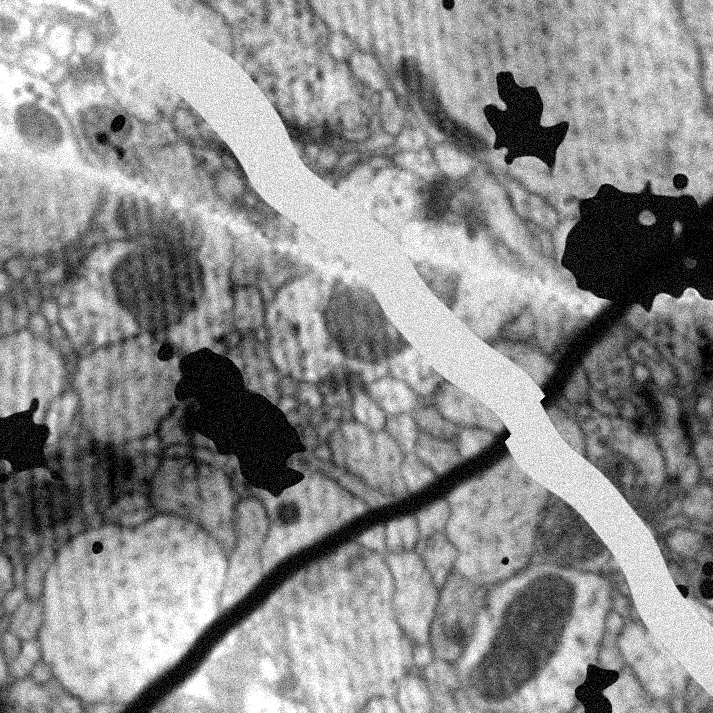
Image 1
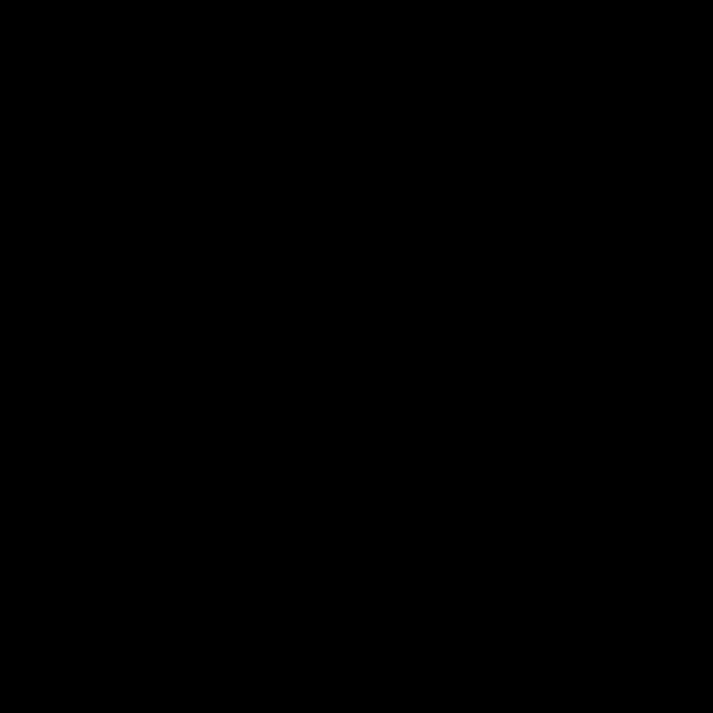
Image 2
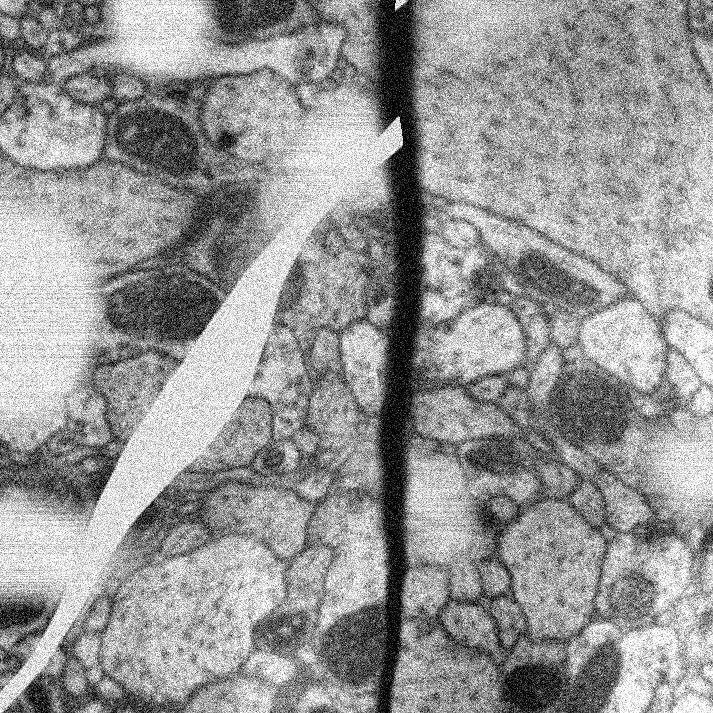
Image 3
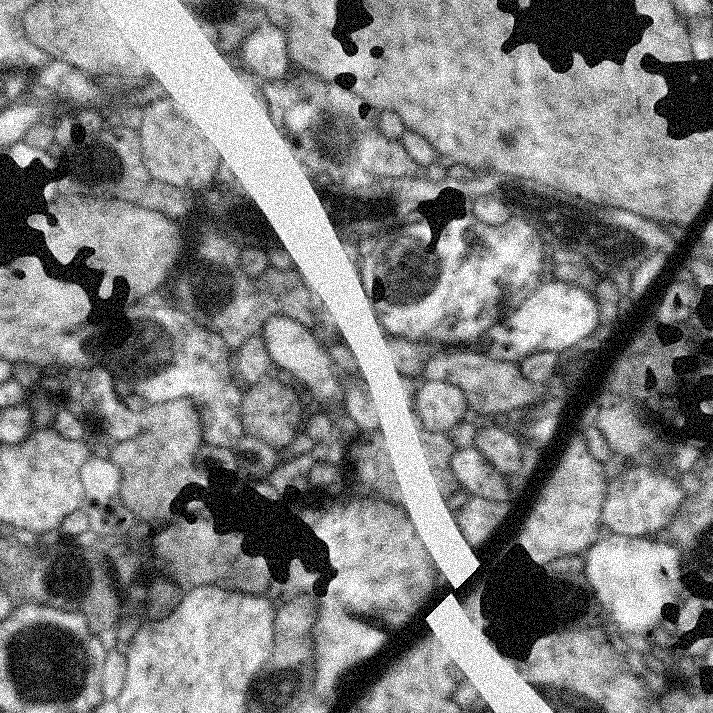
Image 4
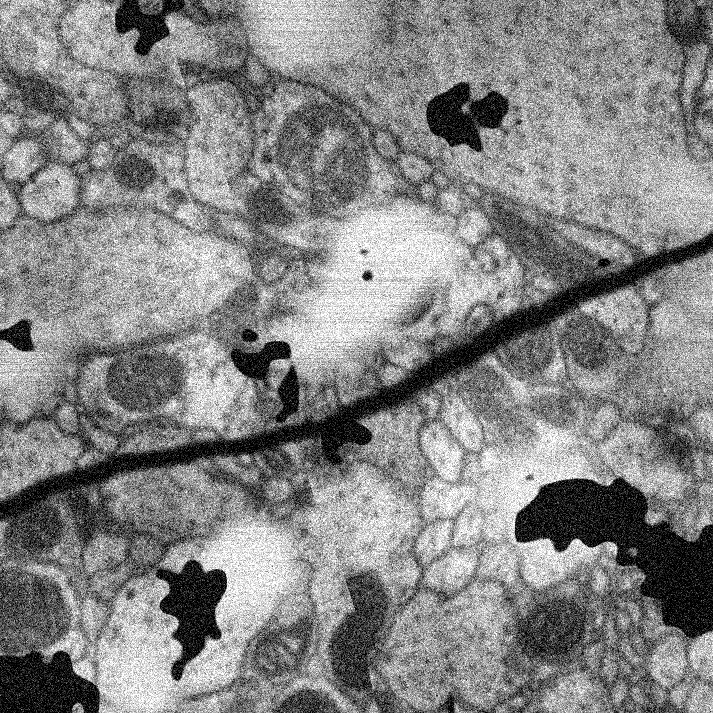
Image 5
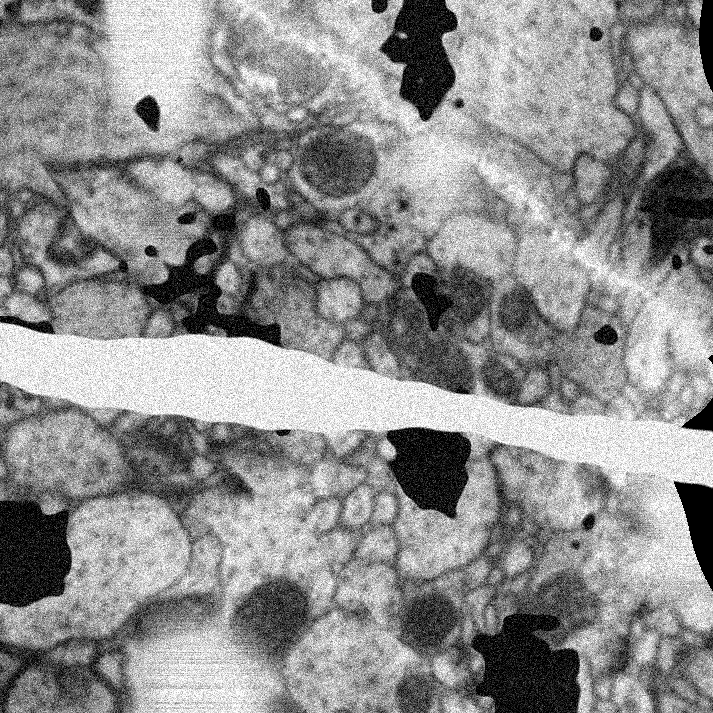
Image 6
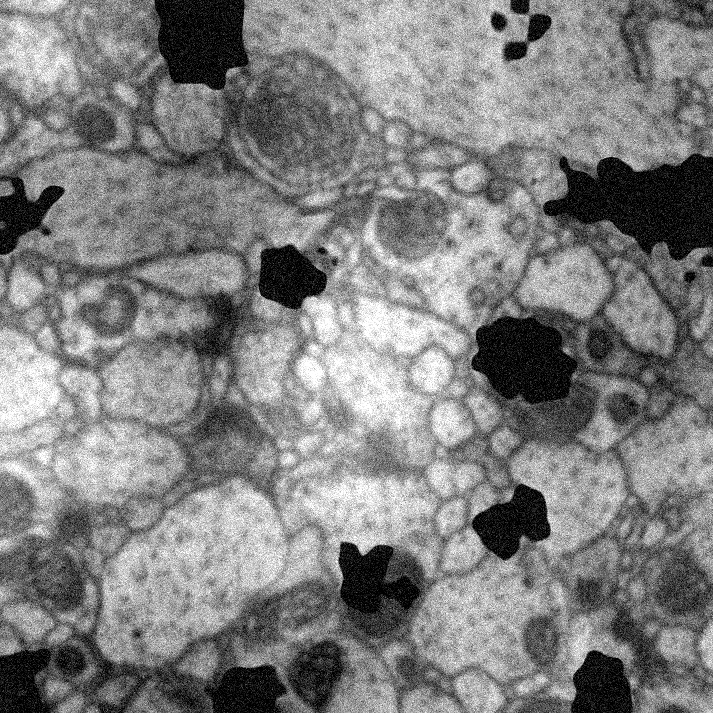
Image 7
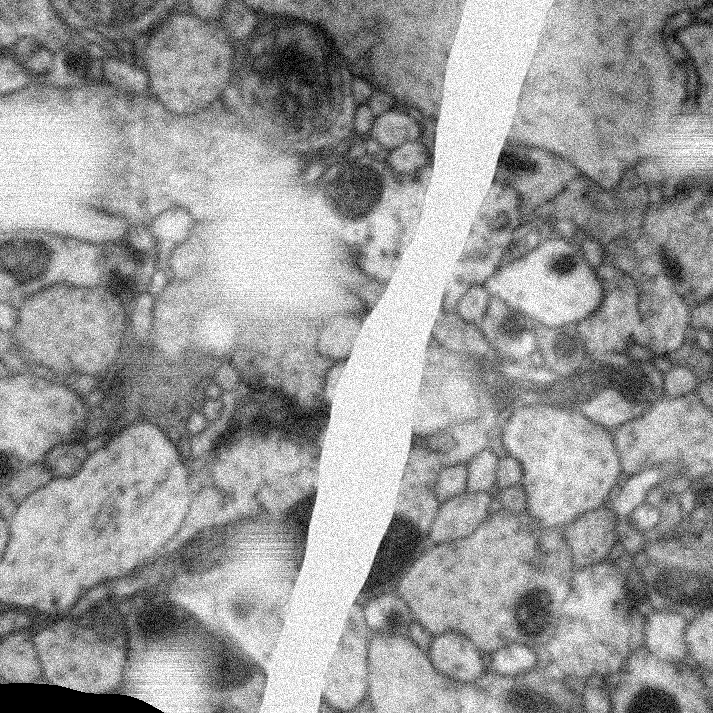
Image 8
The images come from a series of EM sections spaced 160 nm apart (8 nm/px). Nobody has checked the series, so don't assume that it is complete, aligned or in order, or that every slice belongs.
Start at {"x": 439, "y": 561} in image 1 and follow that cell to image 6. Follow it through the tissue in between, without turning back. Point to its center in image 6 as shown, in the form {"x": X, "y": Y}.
{"x": 381, "y": 544}

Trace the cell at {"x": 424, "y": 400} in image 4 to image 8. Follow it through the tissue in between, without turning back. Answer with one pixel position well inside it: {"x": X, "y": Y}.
{"x": 343, "y": 336}

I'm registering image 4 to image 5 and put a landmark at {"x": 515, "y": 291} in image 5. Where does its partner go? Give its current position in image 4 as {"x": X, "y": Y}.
{"x": 550, "y": 262}

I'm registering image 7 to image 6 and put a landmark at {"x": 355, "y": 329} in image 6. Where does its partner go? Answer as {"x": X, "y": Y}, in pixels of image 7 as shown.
{"x": 448, "y": 396}

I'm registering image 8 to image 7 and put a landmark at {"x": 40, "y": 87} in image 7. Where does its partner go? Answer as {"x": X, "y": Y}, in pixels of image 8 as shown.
{"x": 23, "y": 18}

